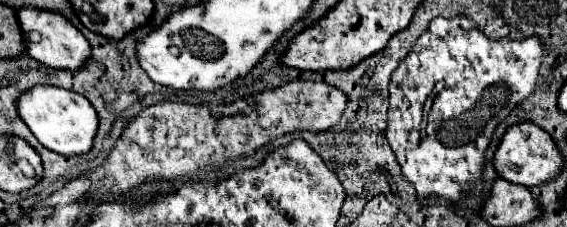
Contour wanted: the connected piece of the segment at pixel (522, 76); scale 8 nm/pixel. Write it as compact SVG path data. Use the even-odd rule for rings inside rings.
M466 16L434 18L428 24L410 54L392 72L386 126L386 140L396 154L402 174L414 184L420 198L438 194L458 202L464 198L468 182L482 178L484 152L494 128L534 92L540 58L542 44L538 38L524 38L520 42L490 40L480 30L468 30ZM438 80L446 80L448 88L438 94L440 98L434 98L428 138L422 140L422 108Z

